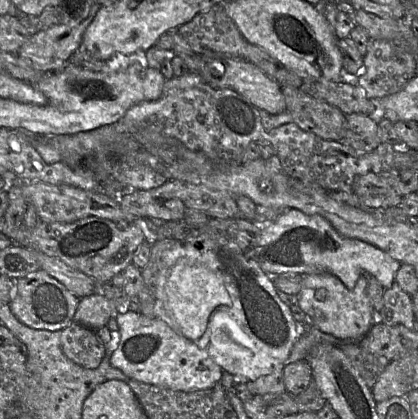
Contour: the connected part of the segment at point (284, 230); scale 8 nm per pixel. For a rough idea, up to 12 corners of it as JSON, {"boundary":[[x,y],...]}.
{"boundary":[[286,210],[245,255],[272,278],[329,272],[348,289],[367,273],[386,290],[402,265]]}

